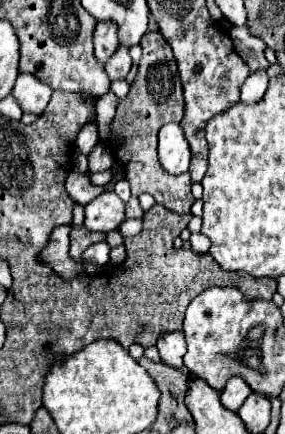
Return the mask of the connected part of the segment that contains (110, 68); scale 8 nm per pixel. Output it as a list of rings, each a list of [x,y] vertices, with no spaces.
[[[117,48],[115,56],[111,56],[111,60],[105,64],[105,72],[111,80],[117,78],[125,78],[127,72],[131,68],[131,56],[129,56],[129,48]]]

